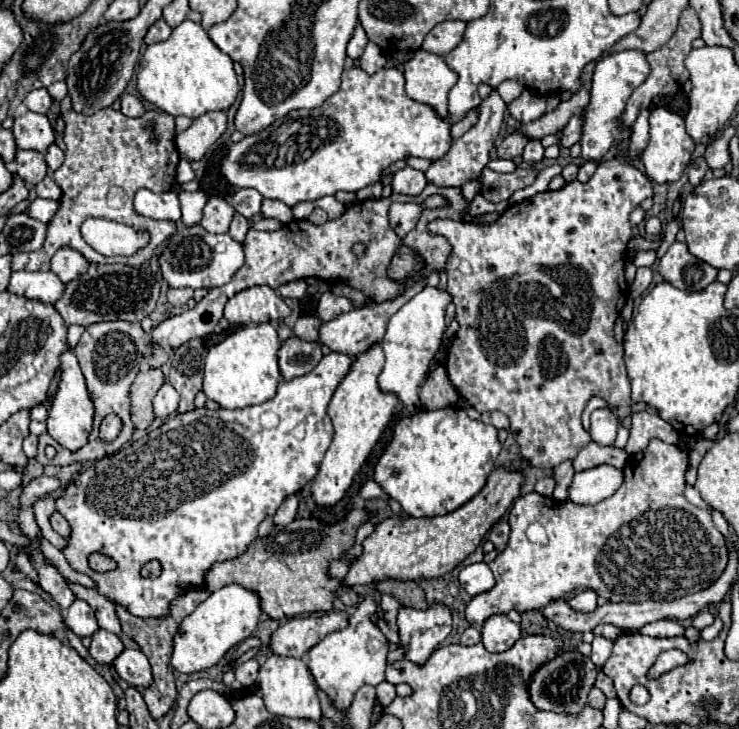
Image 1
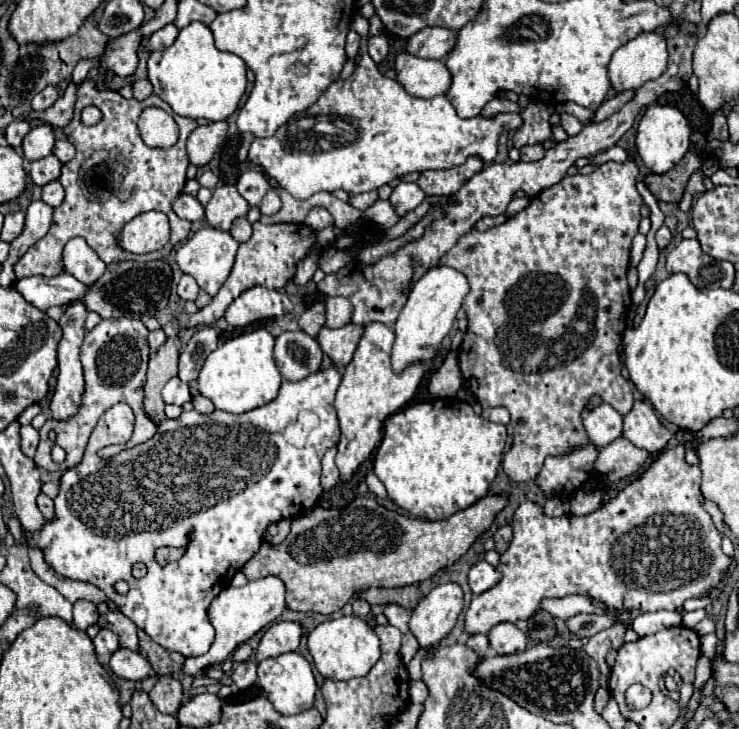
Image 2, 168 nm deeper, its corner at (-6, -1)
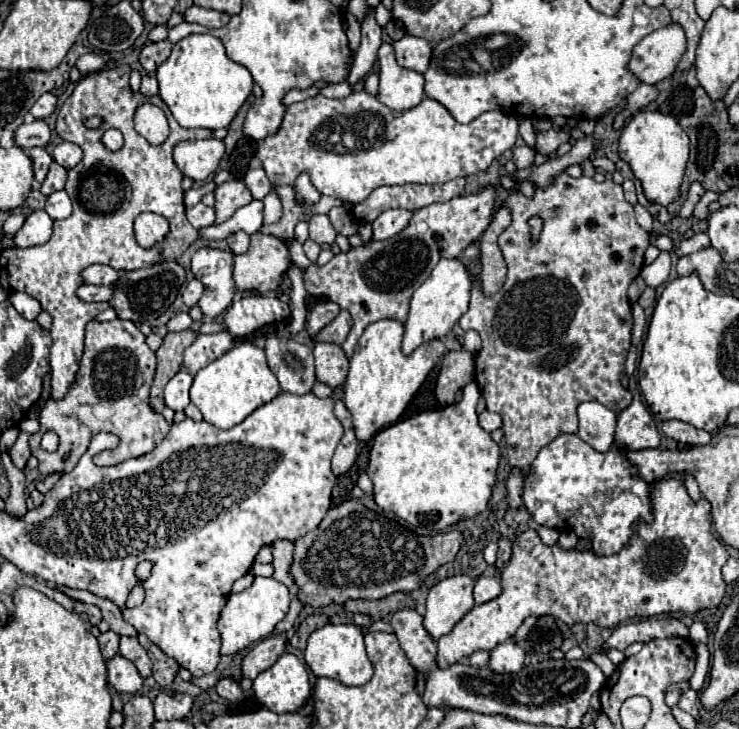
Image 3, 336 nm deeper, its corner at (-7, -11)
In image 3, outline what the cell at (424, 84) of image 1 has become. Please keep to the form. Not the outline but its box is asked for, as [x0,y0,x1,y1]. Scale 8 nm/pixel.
[379,43,425,111]

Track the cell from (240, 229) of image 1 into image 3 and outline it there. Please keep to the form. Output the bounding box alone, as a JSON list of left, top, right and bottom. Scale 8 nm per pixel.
[227,231,249,255]

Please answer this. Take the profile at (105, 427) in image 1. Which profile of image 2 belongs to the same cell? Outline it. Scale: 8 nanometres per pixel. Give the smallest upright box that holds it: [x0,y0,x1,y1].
[22,367,342,657]

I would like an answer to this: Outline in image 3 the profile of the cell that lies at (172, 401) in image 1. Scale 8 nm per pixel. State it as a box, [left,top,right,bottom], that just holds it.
[165,371,193,411]

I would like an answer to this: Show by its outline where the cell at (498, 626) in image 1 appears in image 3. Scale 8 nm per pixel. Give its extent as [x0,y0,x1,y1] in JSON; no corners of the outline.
[489,639,525,673]

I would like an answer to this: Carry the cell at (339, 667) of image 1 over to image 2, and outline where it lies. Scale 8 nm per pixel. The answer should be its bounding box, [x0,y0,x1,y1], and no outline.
[308,615,380,681]

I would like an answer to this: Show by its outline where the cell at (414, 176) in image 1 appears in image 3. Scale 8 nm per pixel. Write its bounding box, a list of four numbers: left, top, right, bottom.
[373,209,413,241]

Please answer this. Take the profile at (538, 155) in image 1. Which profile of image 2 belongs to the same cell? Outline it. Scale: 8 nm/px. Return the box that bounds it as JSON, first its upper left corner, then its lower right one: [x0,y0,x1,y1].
[520,145,544,161]

